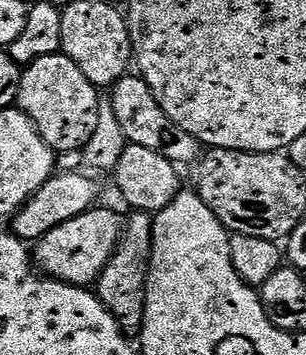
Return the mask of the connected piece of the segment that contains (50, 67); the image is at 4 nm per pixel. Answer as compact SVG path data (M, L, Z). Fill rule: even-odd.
M61 52L27 63L22 76L22 92L18 106L36 125L42 140L46 140L49 148L65 154L71 150L83 150L90 136L94 136L94 128L98 128L100 115L100 94L97 86L90 84L90 80L82 76L82 68L78 68L74 60L70 60Z

